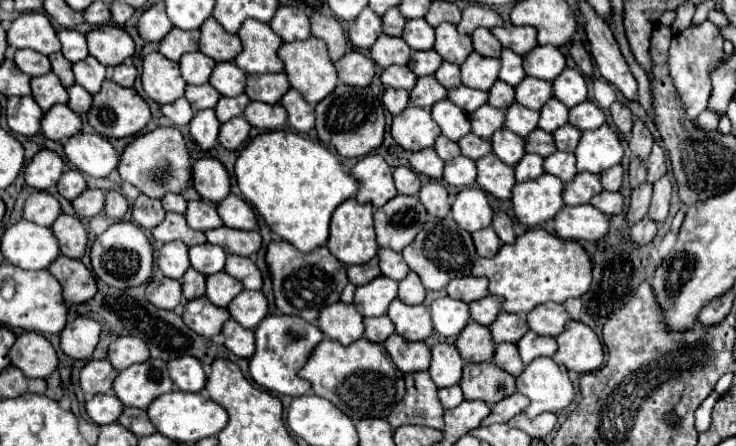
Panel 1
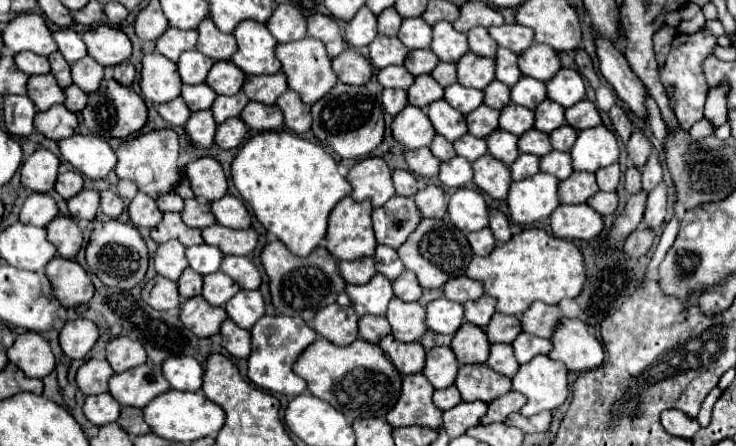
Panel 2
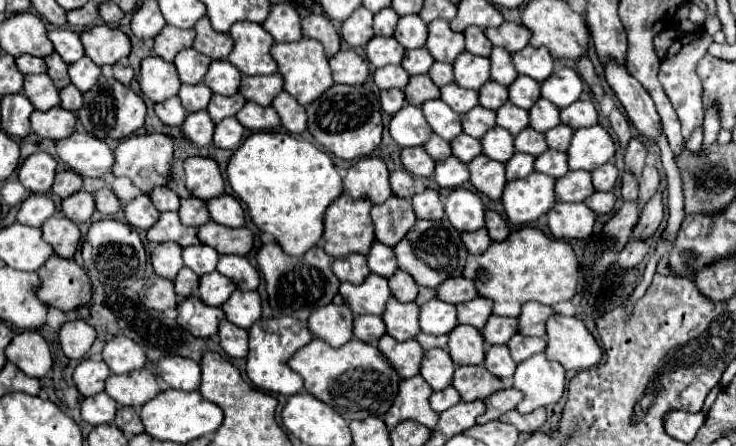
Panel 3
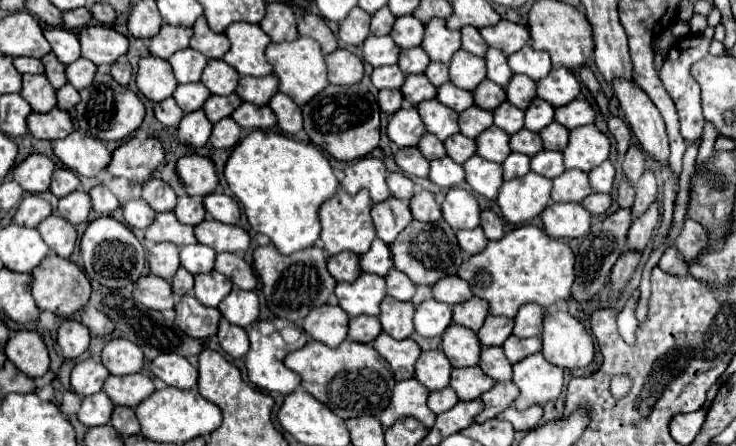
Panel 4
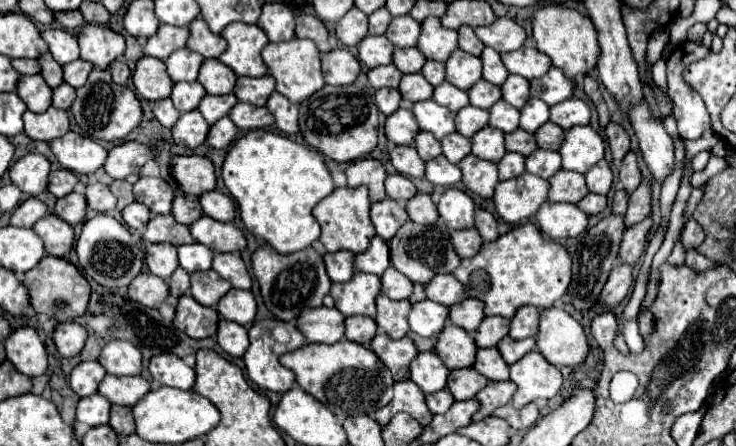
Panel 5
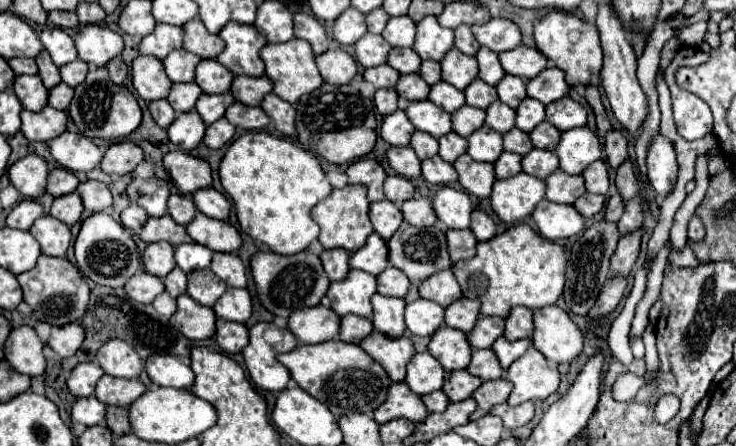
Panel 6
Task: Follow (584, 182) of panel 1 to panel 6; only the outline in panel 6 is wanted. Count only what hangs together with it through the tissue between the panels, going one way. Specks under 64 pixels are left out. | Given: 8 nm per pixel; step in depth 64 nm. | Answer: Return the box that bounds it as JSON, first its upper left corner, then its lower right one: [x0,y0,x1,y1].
[544,170,586,204]

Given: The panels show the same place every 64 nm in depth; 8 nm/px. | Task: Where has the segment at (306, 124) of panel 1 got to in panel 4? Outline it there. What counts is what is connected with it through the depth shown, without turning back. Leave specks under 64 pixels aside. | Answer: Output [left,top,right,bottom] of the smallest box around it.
[268,92,302,134]

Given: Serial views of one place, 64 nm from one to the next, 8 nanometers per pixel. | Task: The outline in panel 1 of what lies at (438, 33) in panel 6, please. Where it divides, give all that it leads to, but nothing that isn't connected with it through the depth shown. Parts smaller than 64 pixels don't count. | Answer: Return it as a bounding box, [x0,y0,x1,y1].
[434,24,472,64]

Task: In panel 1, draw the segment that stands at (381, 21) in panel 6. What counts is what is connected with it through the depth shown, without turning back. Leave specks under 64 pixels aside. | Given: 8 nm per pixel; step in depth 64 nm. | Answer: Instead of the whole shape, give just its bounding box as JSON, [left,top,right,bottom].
[382,8,406,36]

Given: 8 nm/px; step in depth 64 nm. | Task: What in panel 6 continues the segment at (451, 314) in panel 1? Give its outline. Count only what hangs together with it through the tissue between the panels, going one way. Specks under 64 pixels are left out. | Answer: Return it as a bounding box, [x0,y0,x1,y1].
[406,298,444,336]

